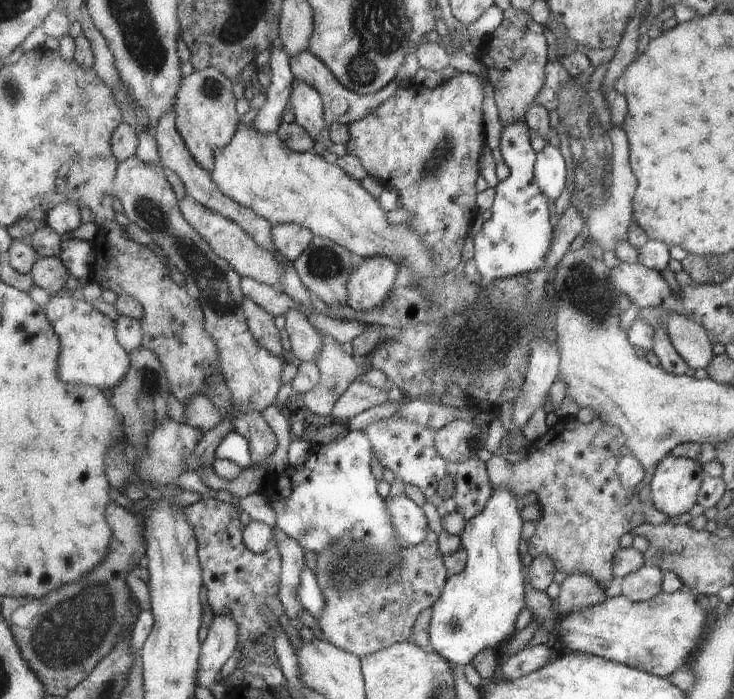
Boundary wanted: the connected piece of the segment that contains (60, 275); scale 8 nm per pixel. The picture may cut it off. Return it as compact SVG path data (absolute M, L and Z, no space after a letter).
M38 257L30 272L33 284L44 288L50 295L58 295L70 276L60 258Z

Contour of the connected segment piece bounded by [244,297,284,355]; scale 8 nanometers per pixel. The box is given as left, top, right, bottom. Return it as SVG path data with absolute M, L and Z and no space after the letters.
M245 298L246 320L249 320L249 331L253 337L268 351L274 355L284 354L279 337L279 329L274 324L275 316L266 312L251 298Z

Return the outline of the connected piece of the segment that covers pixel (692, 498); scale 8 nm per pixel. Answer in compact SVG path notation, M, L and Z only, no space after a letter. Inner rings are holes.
M668 454L657 464L651 482L651 497L658 509L673 521L688 514L696 504L702 468L696 460Z

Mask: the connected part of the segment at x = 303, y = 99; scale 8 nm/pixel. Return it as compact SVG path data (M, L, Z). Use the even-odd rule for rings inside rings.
M298 79L292 83L289 103L295 114L295 122L309 132L315 140L315 152L324 156L323 144L316 141L320 130L328 123L324 115L324 101L316 88Z

